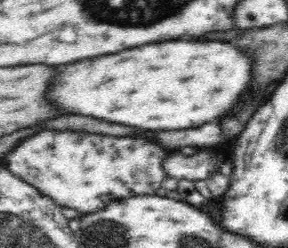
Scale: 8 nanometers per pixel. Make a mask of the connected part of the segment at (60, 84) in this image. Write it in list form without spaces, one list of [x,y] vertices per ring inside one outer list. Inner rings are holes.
[[[173,40],[123,50],[121,54],[109,54],[105,58],[93,58],[89,62],[81,60],[69,64],[61,70],[49,96],[63,112],[69,114],[93,116],[145,130],[185,130],[199,128],[201,124],[225,116],[251,84],[251,72],[253,58],[229,42]]]

